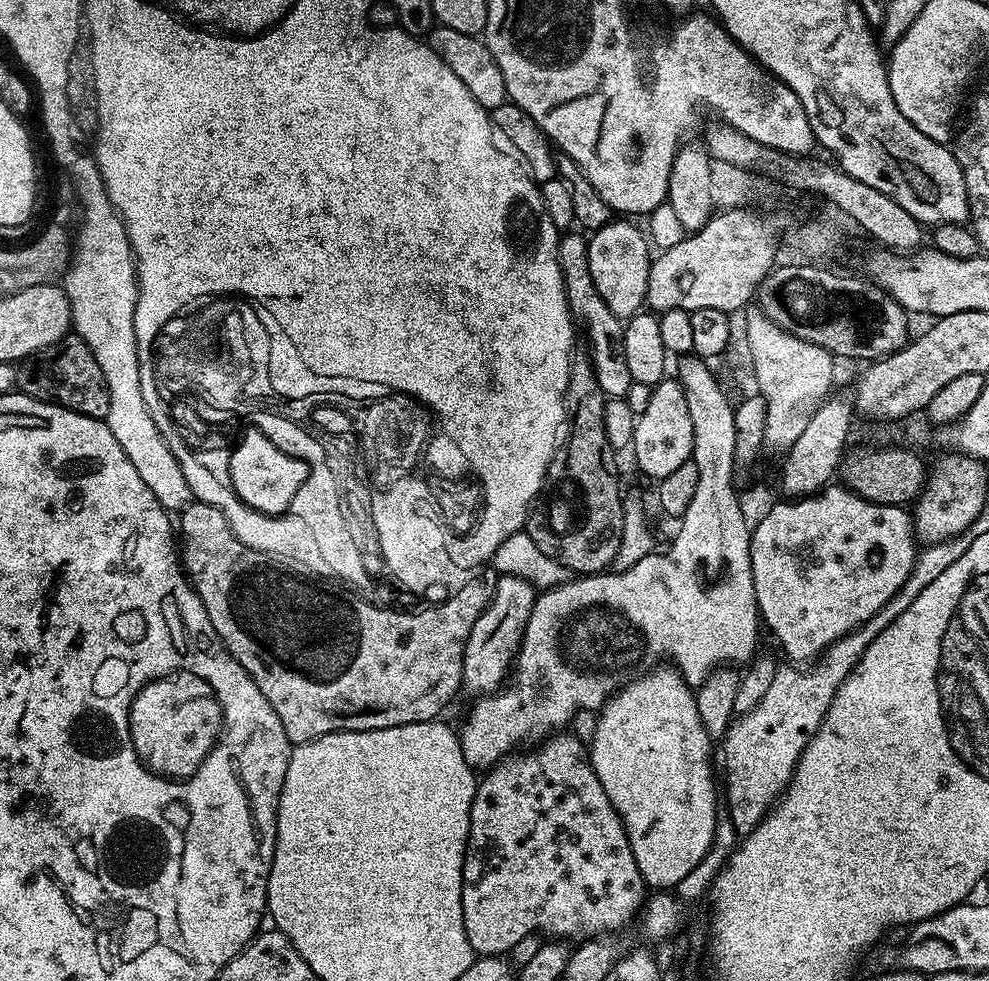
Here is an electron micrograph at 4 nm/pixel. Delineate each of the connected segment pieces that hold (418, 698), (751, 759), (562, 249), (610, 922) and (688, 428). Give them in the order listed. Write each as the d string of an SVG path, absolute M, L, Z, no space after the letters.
M189 502L178 516L178 552L182 557L182 567L192 582L192 588L198 594L202 606L206 606L206 614L210 614L210 622L214 622L214 630L218 630L218 638L228 648L228 653L254 678L254 686L262 690L266 702L274 706L274 714L282 722L282 730L286 730L289 745L305 744L317 740L320 736L329 736L331 732L369 732L390 726L406 726L414 722L435 720L441 715L440 711L452 700L456 691L461 691L464 679L464 651L466 642L470 638L470 630L474 630L474 622L486 610L492 600L492 592L496 589L496 580L493 577L477 575L475 578L465 579L459 588L445 604L436 604L433 608L424 608L421 612L395 612L392 608L379 608L360 596L355 596L353 589L348 586L328 586L311 584L308 580L299 580L270 562L270 557L264 552L254 550L243 544L232 532L228 525L226 514L209 504Z
M964 538L944 540L940 544L925 547L917 555L916 564L912 567L910 578L890 598L874 618L867 620L860 628L856 628L824 651L811 666L803 672L803 667L777 667L774 678L762 694L758 706L750 710L745 716L733 719L728 733L722 737L724 744L724 780L722 776L722 796L728 799L728 816L732 819L732 828L737 837L749 836L756 829L772 805L783 796L788 784L792 781L794 770L800 761L800 755L806 750L812 736L822 726L838 690L846 678L856 669L856 664L862 658L864 651L886 630L886 626L893 624L903 612L908 609L910 602L943 574L949 566L954 566L958 558L967 550L969 541Z
M576 230L565 231L560 236L558 246L558 262L564 279L568 309L572 311L573 321L581 320L584 323L584 332L588 335L589 350L587 351L590 353L594 374L598 378L598 386L602 386L605 397L623 398L633 384L630 366L626 362L626 354L622 346L624 324L610 311L610 306L602 302L602 294L598 294L598 286L594 286L594 278L590 278L588 241L579 234L581 235Z
M556 734L551 738L543 741L535 750L525 751L523 754L513 755L511 758L505 758L500 761L494 768L487 769L486 775L488 776L479 781L476 786L476 793L474 794L474 802L470 810L470 830L468 831L468 845L464 851L464 869L462 870L462 922L466 926L466 938L470 938L470 946L473 953L480 956L502 956L509 953L513 946L518 944L519 939L526 937L530 933L539 932L541 935L549 936L552 938L559 938L562 940L585 940L591 939L596 935L612 934L624 927L631 919L635 919L637 913L641 911L642 905L646 899L646 885L642 874L638 870L638 862L634 862L634 850L630 850L630 842L628 835L624 829L624 823L620 821L620 816L614 810L614 806L610 802L610 798L606 798L606 790L602 790L602 782L598 782L598 774L594 774L592 769L592 761L590 759L589 749L576 736L564 736L568 734Z
M665 378L653 387L649 405L646 406L643 414L637 417L635 434L630 445L631 451L634 450L634 458L642 473L659 482L667 475L674 474L679 467L684 466L685 462L691 459L693 440L694 432L690 423L689 411L686 407L685 392L678 380Z

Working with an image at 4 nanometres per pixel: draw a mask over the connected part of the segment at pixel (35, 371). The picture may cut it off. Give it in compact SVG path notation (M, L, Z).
M63 336L50 347L42 349L28 366L19 377L19 391L36 400L45 400L48 404L57 404L78 414L86 414L95 420L104 420L107 417L110 410L110 394L106 378L102 378L98 358L94 358L90 346L86 346L81 336Z

